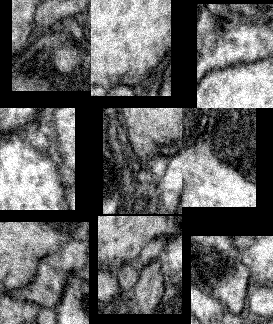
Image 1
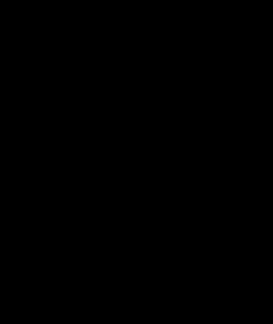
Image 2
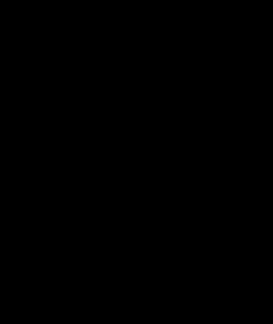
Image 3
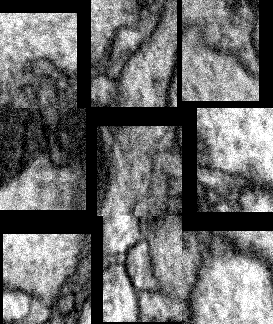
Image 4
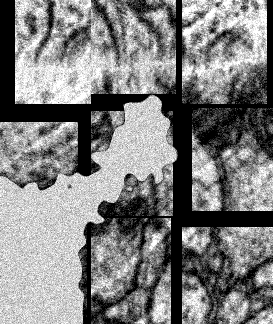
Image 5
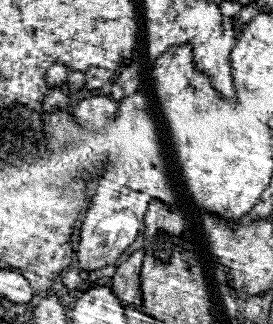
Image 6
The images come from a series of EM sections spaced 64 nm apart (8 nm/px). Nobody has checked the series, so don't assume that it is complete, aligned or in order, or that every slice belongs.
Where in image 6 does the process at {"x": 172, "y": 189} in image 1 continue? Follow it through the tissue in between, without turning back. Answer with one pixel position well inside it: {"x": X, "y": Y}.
{"x": 11, "y": 285}

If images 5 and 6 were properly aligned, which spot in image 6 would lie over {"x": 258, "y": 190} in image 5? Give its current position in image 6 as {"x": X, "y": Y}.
{"x": 47, "y": 213}

